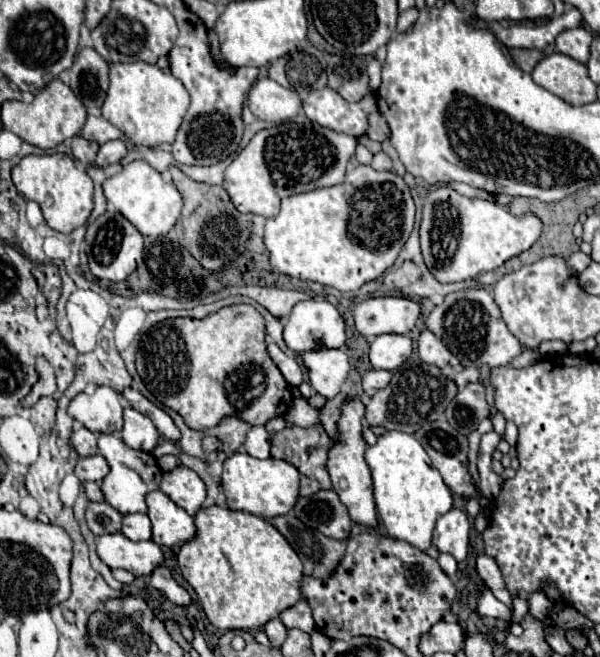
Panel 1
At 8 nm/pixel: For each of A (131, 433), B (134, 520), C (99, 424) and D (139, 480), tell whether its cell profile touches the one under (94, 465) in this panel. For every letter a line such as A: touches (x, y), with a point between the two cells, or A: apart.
A: apart
B: apart
C: apart
D: touches (108, 465)

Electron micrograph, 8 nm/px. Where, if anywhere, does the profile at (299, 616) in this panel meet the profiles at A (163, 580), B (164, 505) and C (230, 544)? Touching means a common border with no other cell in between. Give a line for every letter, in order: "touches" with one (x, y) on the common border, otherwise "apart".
A: apart
B: apart
C: touches (289, 607)

